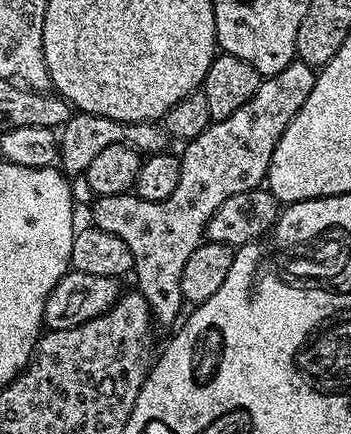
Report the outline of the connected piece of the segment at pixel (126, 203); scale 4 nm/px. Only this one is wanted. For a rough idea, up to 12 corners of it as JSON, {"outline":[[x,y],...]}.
{"outline":[[298,59],[180,153],[163,202],[92,201],[158,325],[227,198],[268,177],[316,81]]}

